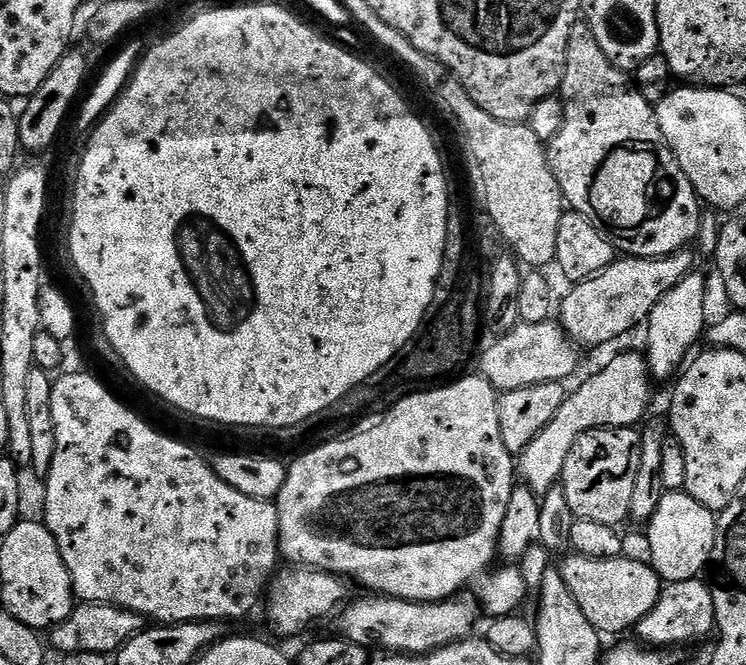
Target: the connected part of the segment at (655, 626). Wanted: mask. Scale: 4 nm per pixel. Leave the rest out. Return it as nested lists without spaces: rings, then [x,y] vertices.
[[[703,579],[665,583],[660,589],[658,602],[646,618],[637,622],[634,632],[643,643],[653,648],[675,648],[689,646],[703,636],[716,632],[716,611],[712,589]]]

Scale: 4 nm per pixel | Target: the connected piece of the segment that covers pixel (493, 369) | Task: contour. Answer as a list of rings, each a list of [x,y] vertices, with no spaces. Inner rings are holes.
[[[547,320],[537,324],[517,323],[515,328],[511,328],[505,336],[495,337],[491,341],[493,344],[484,352],[484,369],[482,375],[484,379],[492,383],[493,388],[500,392],[509,392],[518,390],[526,386],[541,384],[547,380],[567,381],[567,376],[576,368],[576,352],[567,336],[564,335],[564,329],[559,323]]]

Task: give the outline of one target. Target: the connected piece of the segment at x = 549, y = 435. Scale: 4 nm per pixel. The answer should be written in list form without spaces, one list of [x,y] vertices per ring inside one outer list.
[[[626,352],[614,357],[602,370],[592,375],[565,397],[550,424],[519,453],[517,471],[528,488],[543,496],[557,485],[565,466],[566,454],[584,432],[596,428],[635,427],[645,419],[652,398],[653,379],[643,353]]]

